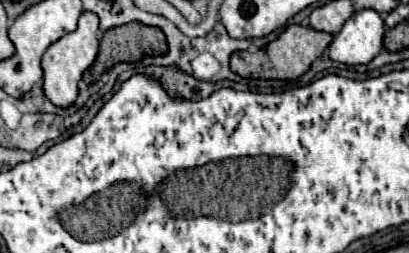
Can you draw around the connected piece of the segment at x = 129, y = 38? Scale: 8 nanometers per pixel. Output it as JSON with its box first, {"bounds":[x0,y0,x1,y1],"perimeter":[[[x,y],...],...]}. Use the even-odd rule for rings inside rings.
{"bounds":[83,22,167,84],"perimeter":[[[139,22],[123,24],[103,34],[99,44],[99,54],[93,66],[83,74],[83,78],[91,84],[117,62],[135,62],[143,54],[157,56],[165,52],[167,52],[167,40],[159,28],[151,28]]]}

